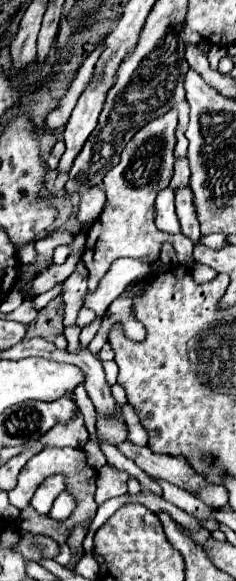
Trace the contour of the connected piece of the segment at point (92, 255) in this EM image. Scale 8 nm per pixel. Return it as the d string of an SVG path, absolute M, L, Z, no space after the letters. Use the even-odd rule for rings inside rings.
M170 109L168 113L156 117L156 121L144 125L144 129L140 129L132 137L132 141L122 151L120 163L114 169L110 169L108 175L104 177L108 207L88 231L86 239L88 243L82 253L82 261L86 263L90 273L88 275L90 291L96 291L98 281L110 269L112 261L120 257L140 259L142 263L156 263L160 257L162 243L170 243L174 247L181 264L189 265L193 261L193 243L182 235L162 233L154 225L156 219L154 199L158 191L170 185L170 179L174 175L174 145L176 145L176 109ZM140 181L148 183L142 187Z

